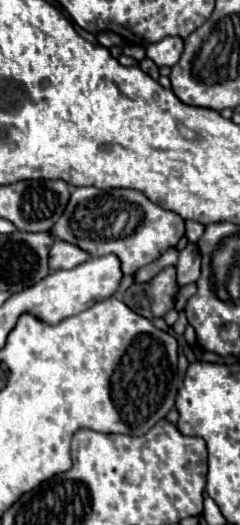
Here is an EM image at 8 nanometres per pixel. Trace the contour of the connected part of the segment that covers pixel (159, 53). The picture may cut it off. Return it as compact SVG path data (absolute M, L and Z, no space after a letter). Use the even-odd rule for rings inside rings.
M164 38L162 42L154 42L146 46L146 56L154 60L156 66L174 66L184 50L182 38Z

